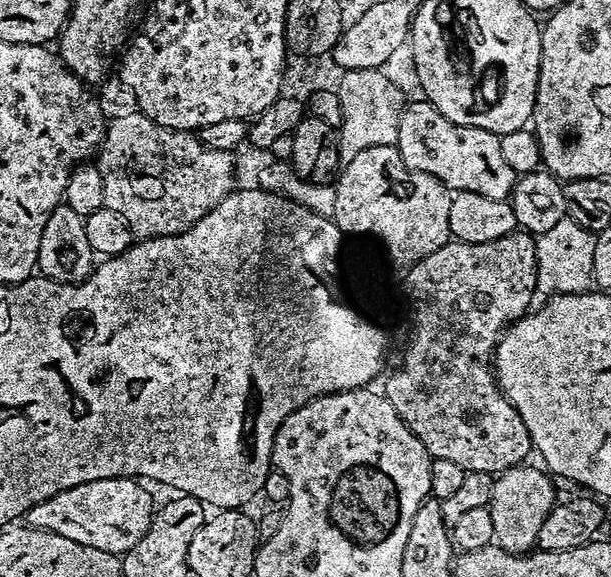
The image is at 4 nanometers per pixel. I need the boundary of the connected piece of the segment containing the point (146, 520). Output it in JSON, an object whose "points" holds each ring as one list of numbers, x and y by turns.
{"points":[[119,480,77,486,45,503,43,522,52,530,57,530,87,548,120,556,135,548,135,544,139,544,139,540,143,540,143,536,155,528,157,506,148,492,140,482]]}

